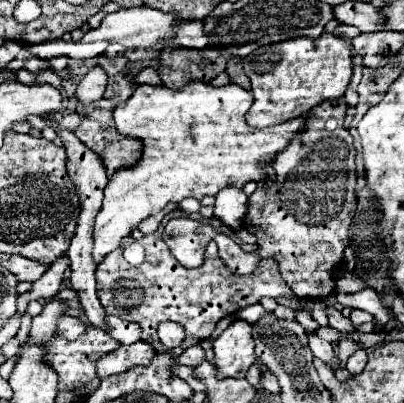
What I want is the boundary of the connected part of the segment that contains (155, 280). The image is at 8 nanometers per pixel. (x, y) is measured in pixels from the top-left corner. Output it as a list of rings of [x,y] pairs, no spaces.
[[[160,227],[154,233],[150,233],[148,239],[154,239],[154,245],[142,245],[146,249],[146,259],[142,265],[134,267],[124,259],[124,267],[122,267],[118,259],[112,259],[118,255],[110,255],[108,259],[102,261],[102,265],[98,265],[96,281],[98,281],[98,299],[102,301],[102,307],[106,309],[106,313],[140,323],[142,339],[148,341],[156,351],[166,351],[164,343],[158,339],[158,333],[156,333],[162,321],[176,321],[184,327],[186,339],[178,347],[178,353],[182,353],[182,349],[196,345],[202,339],[208,339],[222,317],[258,303],[260,297],[264,295],[274,297],[278,303],[296,309],[298,299],[280,277],[278,263],[272,259],[262,259],[256,271],[250,273],[248,277],[236,277],[220,261],[216,243],[210,241],[206,249],[204,267],[184,269],[168,253],[168,245],[162,239]]]

